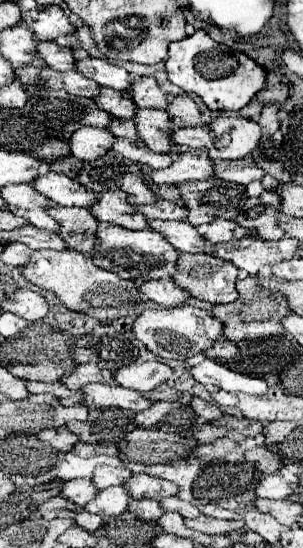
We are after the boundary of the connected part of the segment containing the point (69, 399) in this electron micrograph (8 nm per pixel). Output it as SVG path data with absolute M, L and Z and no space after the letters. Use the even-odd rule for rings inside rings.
M27 381L27 391L29 393L51 393L59 399L61 405L71 407L81 401L79 391L69 391L63 383L39 383L39 381Z

